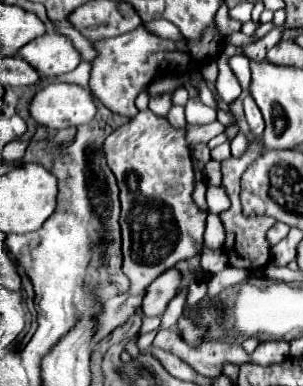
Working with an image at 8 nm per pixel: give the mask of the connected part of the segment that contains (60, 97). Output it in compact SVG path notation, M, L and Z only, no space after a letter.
M54 82L30 98L28 114L38 126L60 130L90 122L96 114L96 106L88 88Z

